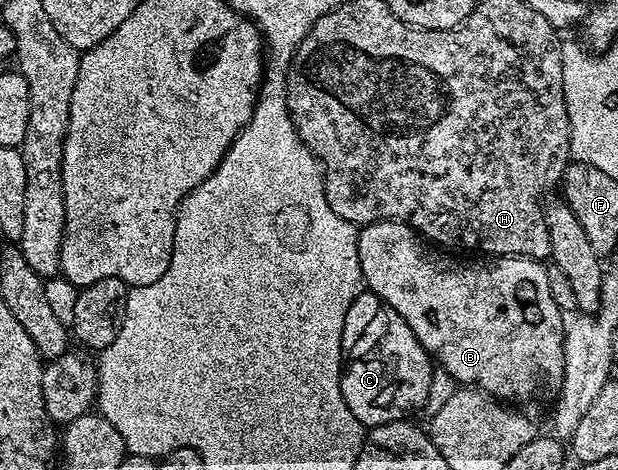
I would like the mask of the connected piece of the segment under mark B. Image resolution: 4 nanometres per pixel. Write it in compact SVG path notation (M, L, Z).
M373 222L369 226L360 227L357 236L357 255L359 256L364 285L376 294L382 302L386 302L409 325L421 347L436 359L440 369L447 371L457 384L464 384L469 388L480 388L489 396L535 393L541 386L541 382L537 378L544 376L545 365L550 362L553 368L560 367L563 360L561 342L565 339L565 326L563 321L561 322L563 312L555 304L555 300L549 291L549 276L546 267L544 265L541 267L539 263L532 262L532 257L529 256L501 256L496 259L497 266L456 266L453 262L440 262L435 255L429 254L428 248L430 249L424 241L414 237L409 226L402 222Z

